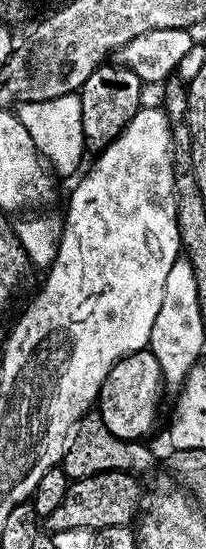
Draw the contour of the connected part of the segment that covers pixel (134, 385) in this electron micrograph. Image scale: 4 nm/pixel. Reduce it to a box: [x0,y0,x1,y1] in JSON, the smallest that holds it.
[95,349,163,441]

